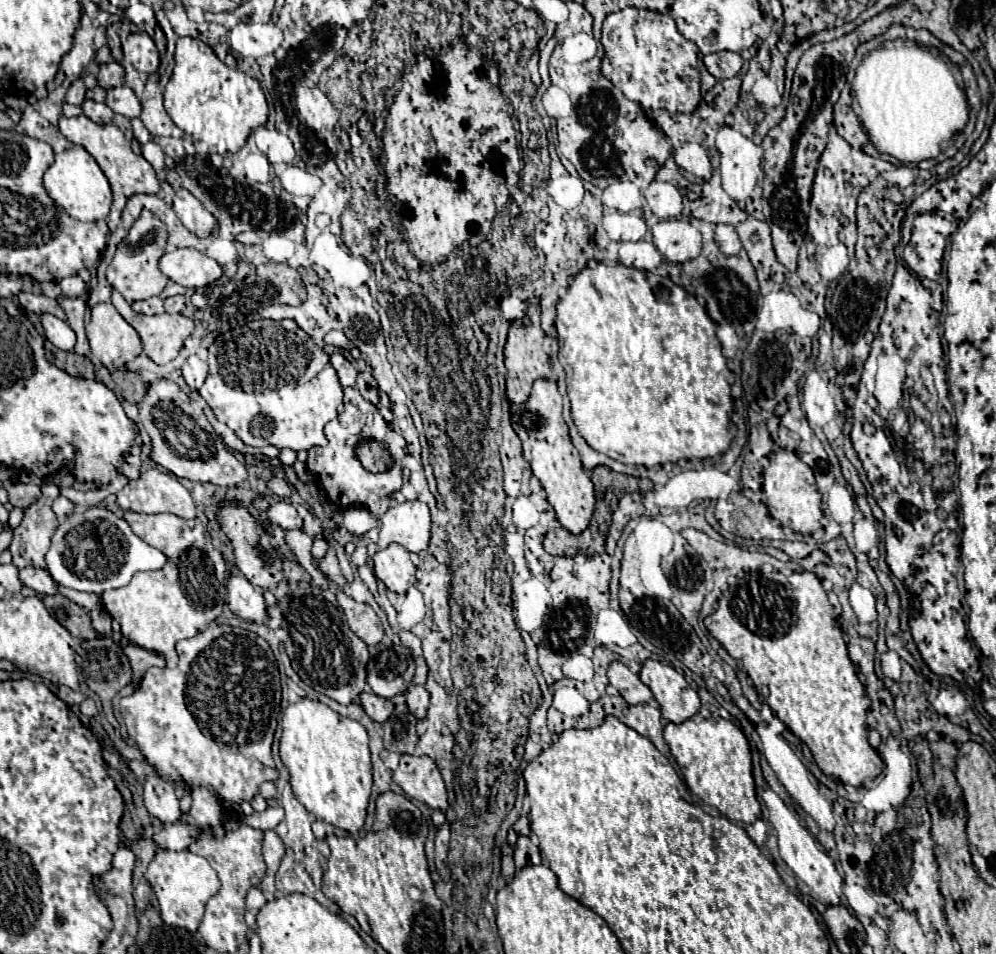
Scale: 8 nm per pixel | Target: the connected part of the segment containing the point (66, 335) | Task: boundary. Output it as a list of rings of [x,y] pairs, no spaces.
[[[45,313],[45,315],[41,315],[41,325],[43,325],[47,341],[51,341],[57,349],[71,351],[75,347],[75,333],[65,321],[57,319],[55,315]]]

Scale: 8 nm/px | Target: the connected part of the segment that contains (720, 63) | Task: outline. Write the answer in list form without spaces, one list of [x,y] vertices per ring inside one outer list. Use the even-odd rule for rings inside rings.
[[[719,51],[719,53],[711,53],[703,57],[703,63],[707,67],[707,71],[715,77],[715,79],[725,79],[725,77],[733,77],[739,73],[743,59],[739,53],[731,53],[731,51]]]

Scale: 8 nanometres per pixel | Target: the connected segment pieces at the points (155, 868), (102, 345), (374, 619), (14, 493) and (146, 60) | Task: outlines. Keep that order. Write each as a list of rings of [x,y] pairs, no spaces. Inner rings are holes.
[[[159,851],[149,863],[145,879],[151,883],[157,895],[163,923],[169,927],[187,929],[189,933],[197,931],[203,919],[205,903],[219,891],[219,877],[209,861],[191,851]]]
[[[111,301],[91,307],[87,337],[91,353],[99,357],[107,369],[121,369],[143,351],[137,331],[117,313]]]
[[[341,591],[335,593],[339,605],[343,607],[345,611],[345,617],[347,617],[347,623],[351,627],[351,631],[361,637],[367,645],[377,645],[381,643],[381,639],[385,637],[383,633],[383,625],[379,621],[379,617],[375,615],[375,611],[365,605],[365,603],[357,603],[355,599],[343,595]]]
[[[17,483],[9,489],[9,501],[13,503],[13,507],[21,507],[27,509],[29,505],[33,505],[37,499],[41,497],[41,489],[37,485],[25,485],[25,483]]]
[[[137,31],[137,33],[129,33],[127,37],[123,37],[121,41],[123,45],[123,53],[125,59],[133,63],[133,67],[139,73],[155,73],[159,67],[159,51],[153,43],[153,39],[145,33],[145,31]]]

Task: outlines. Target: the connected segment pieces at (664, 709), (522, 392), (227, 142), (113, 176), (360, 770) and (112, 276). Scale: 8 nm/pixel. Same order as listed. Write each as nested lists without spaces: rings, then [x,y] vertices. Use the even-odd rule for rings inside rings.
[[[647,659],[639,677],[651,689],[665,721],[683,723],[699,711],[701,703],[697,691],[691,689],[685,677],[679,675],[671,665]]]
[[[531,305],[523,319],[517,319],[511,323],[509,337],[505,343],[505,367],[507,367],[505,379],[507,379],[507,399],[511,403],[517,403],[517,405],[525,403],[529,397],[533,381],[539,377],[545,377],[545,379],[551,377],[549,355],[543,349],[543,339],[545,339],[545,333],[539,325],[539,307]]]
[[[181,37],[177,41],[175,67],[173,67],[171,79],[165,87],[163,103],[165,103],[167,115],[185,135],[193,137],[193,141],[203,141],[211,153],[219,153],[219,155],[237,153],[245,145],[247,135],[255,127],[259,127],[267,121],[267,101],[265,101],[259,81],[241,71],[227,67],[223,61],[217,59],[217,55],[213,53],[213,49],[209,45],[205,45],[199,39],[191,39],[191,37]]]
[[[79,115],[79,117],[61,117],[59,129],[67,141],[85,147],[87,153],[93,155],[93,159],[99,163],[101,171],[105,173],[105,177],[111,185],[113,205],[111,205],[111,213],[109,213],[109,231],[115,231],[115,227],[121,219],[121,211],[123,211],[123,207],[131,195],[135,195],[135,193],[159,193],[161,187],[159,187],[159,179],[157,179],[153,167],[141,155],[135,155],[131,151],[131,143],[125,139],[125,135],[115,125],[111,125],[111,123],[109,125],[97,125],[89,117]]]
[[[305,697],[287,705],[281,729],[279,755],[283,765],[289,769],[293,795],[317,819],[349,833],[357,833],[365,823],[365,811],[373,785],[367,731],[361,723],[341,717],[325,703]]]
[[[143,209],[139,219],[129,229],[127,237],[117,245],[115,257],[111,265],[107,267],[107,281],[111,283],[113,289],[117,289],[125,297],[127,303],[149,299],[153,295],[159,295],[165,289],[169,279],[161,273],[159,259],[165,255],[167,243],[169,243],[167,225],[159,217],[155,217],[151,211]]]

